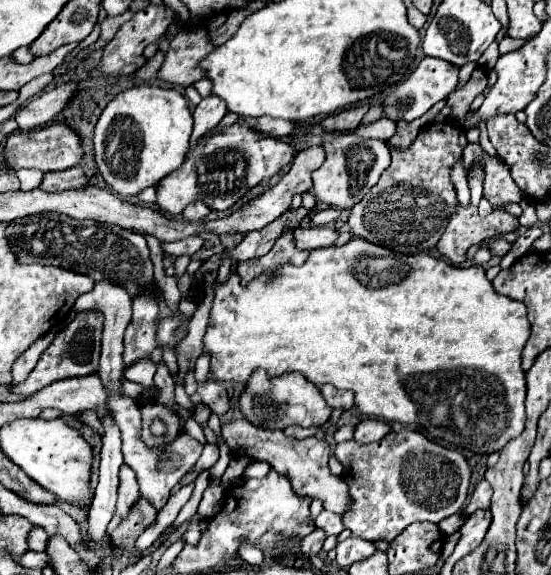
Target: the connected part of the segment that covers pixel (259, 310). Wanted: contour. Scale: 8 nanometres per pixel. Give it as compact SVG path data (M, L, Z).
M351 239L341 247L331 245L331 247L313 249L309 259L301 267L285 263L277 269L277 273L259 275L247 285L241 285L237 271L233 271L229 279L223 283L215 279L213 291L215 291L215 297L213 297L213 305L209 311L207 331L203 337L203 353L211 355L211 377L215 381L245 387L255 369L265 369L269 379L279 377L281 373L297 371L315 385L331 383L337 389L351 389L355 393L357 409L365 415L373 415L377 419L391 421L391 423L395 421L401 425L421 425L425 427L429 437L445 439L453 443L455 447L471 449L473 453L479 453L479 455L501 451L501 447L505 447L505 443L517 437L525 427L525 391L527 391L525 385L527 381L521 369L521 351L529 339L527 309L521 301L511 301L503 295L497 295L493 291L491 281L485 277L485 269L479 265L453 267L425 253L419 253L419 255L393 253L387 247L373 245L365 239Z

